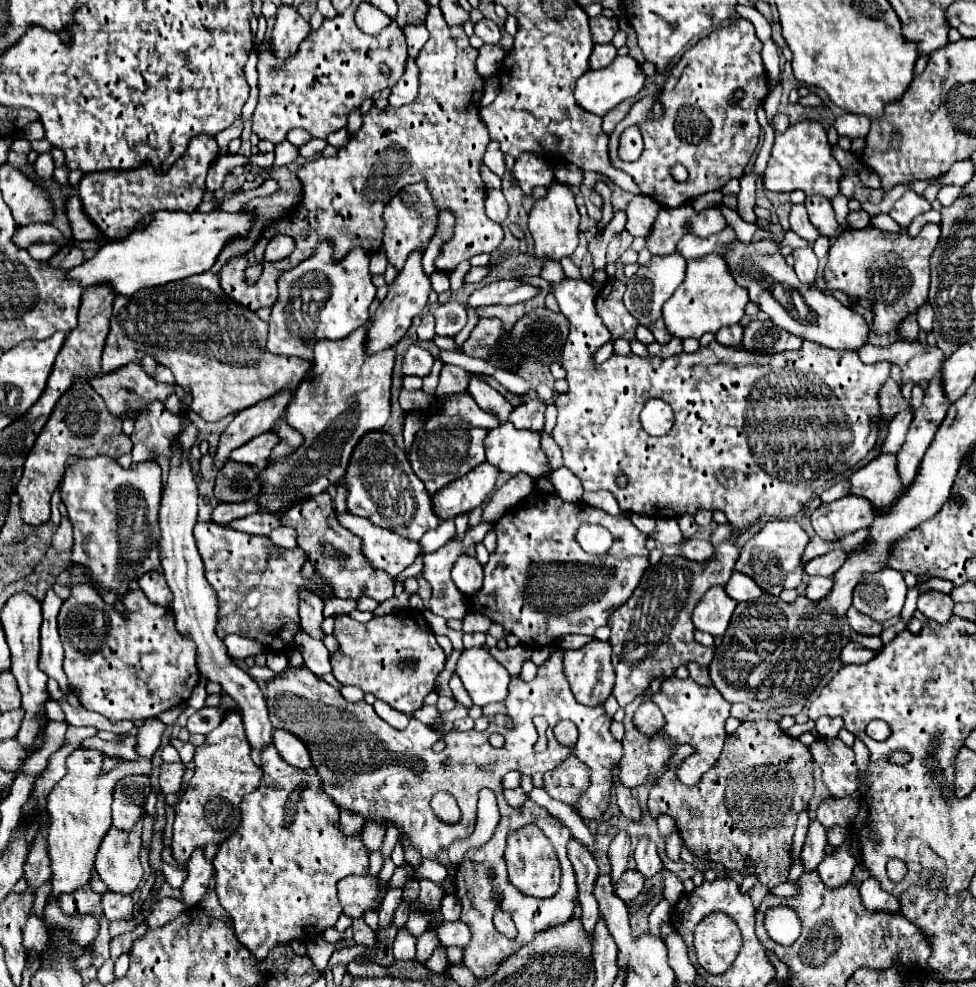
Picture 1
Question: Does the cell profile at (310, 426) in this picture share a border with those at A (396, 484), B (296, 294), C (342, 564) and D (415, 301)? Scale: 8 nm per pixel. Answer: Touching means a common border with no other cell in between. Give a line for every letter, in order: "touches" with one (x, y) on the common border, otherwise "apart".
A: touches (355, 446)
B: touches (346, 335)
C: touches (299, 500)
D: touches (367, 335)

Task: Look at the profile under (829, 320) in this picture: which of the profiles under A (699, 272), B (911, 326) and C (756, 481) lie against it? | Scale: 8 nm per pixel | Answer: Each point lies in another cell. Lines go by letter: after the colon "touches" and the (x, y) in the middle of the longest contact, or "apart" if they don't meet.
A: touches (735, 280)
B: apart
C: touches (827, 346)

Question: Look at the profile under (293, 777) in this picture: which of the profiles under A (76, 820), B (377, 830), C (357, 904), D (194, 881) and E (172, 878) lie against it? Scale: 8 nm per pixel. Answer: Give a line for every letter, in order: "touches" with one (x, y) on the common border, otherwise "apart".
A: apart
B: touches (362, 843)
C: touches (336, 887)
D: touches (213, 867)
E: apart

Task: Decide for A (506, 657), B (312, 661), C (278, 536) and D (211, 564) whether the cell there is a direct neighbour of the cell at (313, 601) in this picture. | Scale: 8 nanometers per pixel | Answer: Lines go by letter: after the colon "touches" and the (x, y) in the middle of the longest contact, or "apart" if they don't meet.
A: apart
B: touches (310, 634)
C: apart
D: touches (298, 601)

